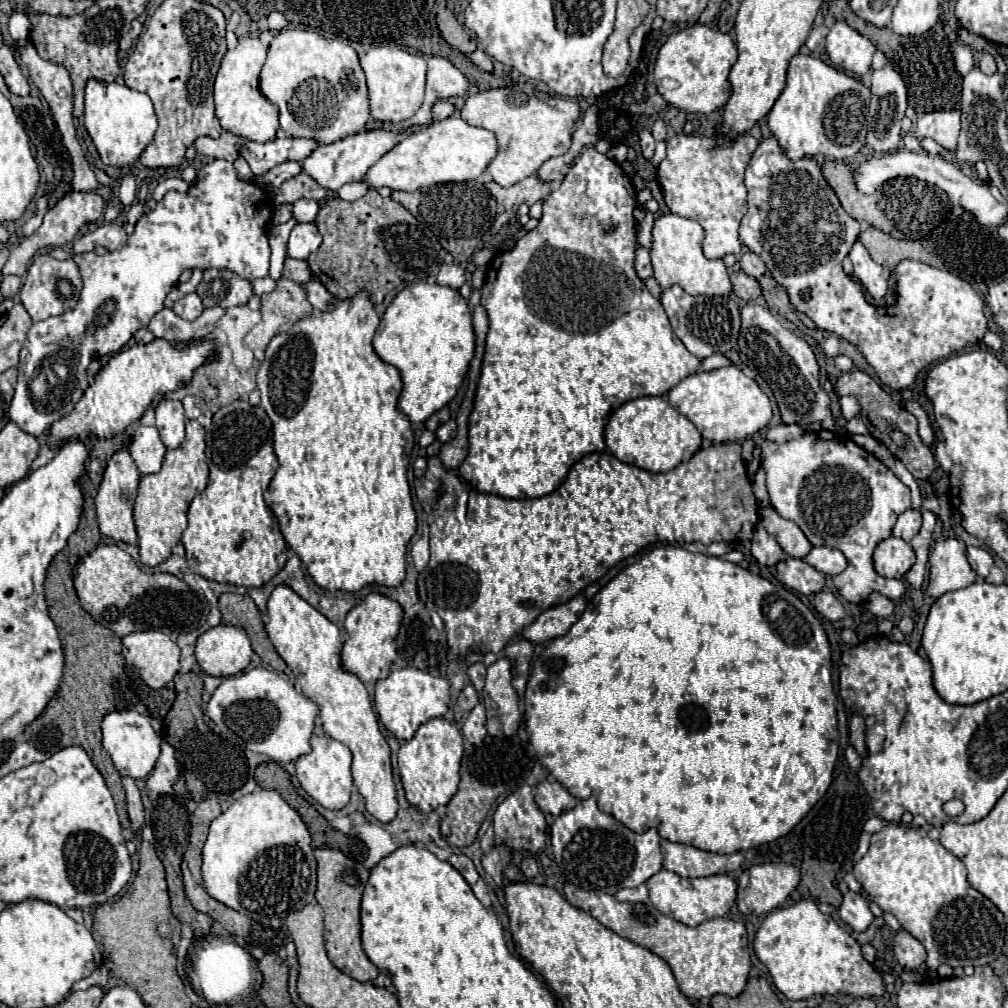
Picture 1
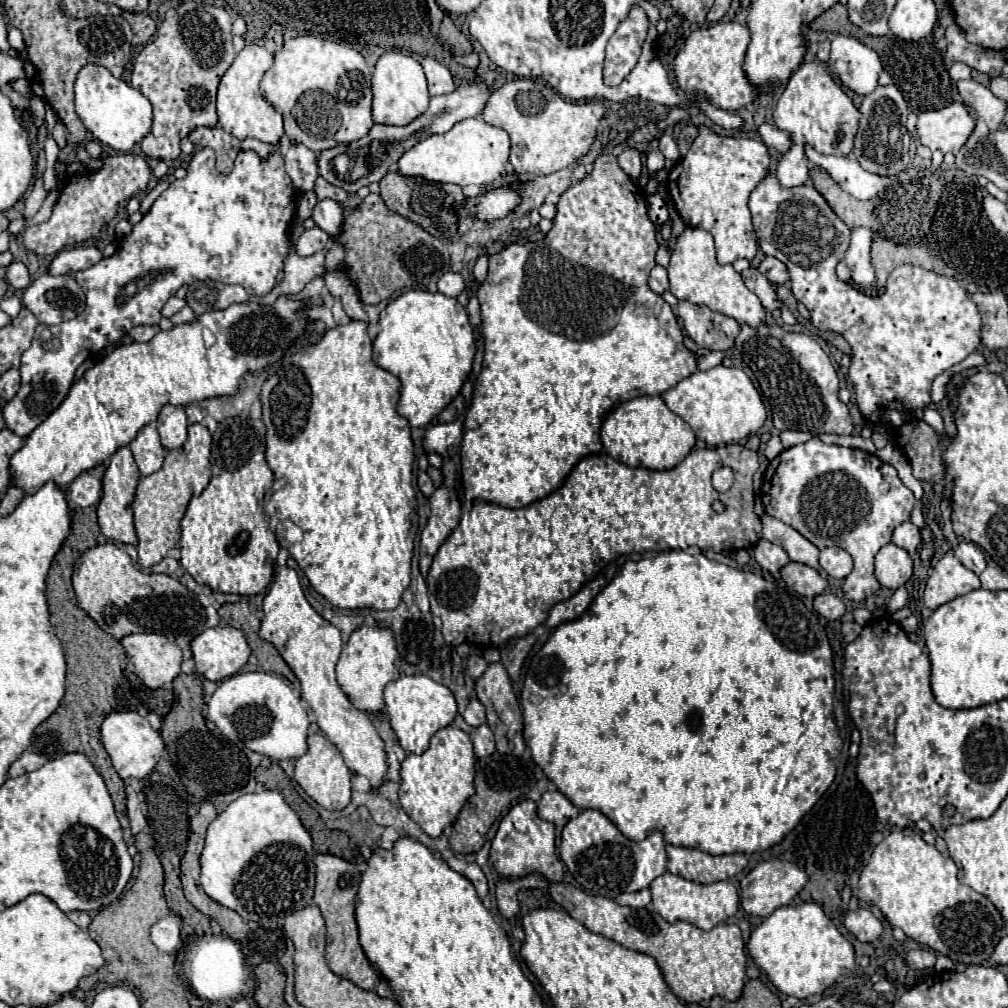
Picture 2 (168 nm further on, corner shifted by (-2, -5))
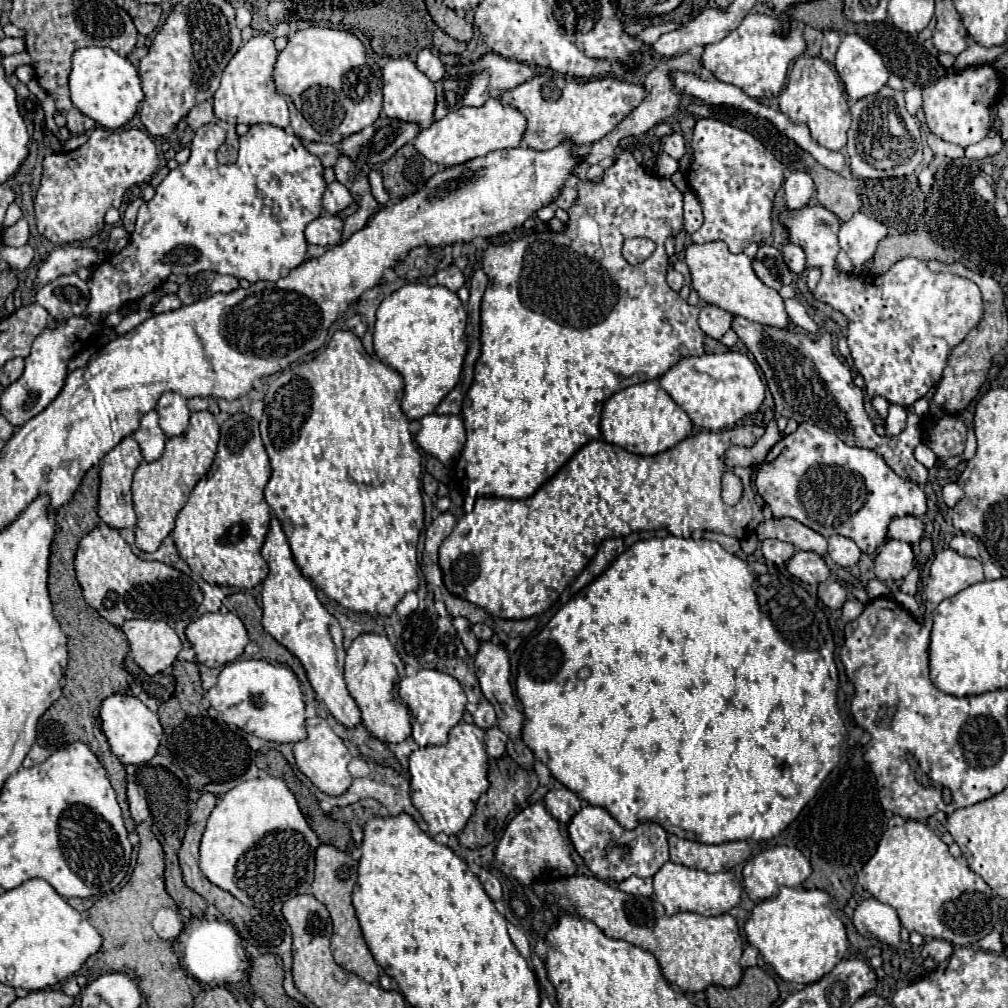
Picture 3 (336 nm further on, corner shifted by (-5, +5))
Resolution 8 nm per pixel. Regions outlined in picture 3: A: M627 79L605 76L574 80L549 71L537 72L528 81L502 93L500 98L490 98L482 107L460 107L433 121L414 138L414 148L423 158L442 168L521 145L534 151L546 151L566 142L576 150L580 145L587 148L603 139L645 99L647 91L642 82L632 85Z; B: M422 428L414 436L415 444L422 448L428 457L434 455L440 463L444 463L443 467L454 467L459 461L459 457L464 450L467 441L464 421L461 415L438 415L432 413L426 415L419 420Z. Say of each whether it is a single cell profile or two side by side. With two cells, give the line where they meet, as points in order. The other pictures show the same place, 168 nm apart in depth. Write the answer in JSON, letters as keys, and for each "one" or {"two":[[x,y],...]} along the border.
{"A":{"two":[[499,98],[502,104],[512,105],[525,119],[525,129],[520,139],[522,144]]},"B":"one"}

